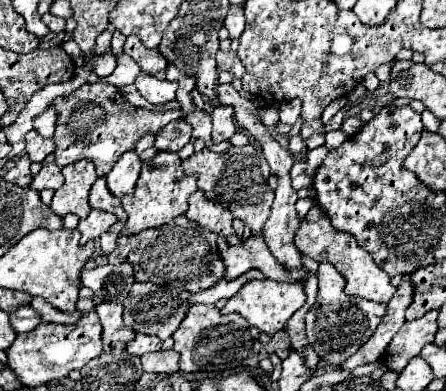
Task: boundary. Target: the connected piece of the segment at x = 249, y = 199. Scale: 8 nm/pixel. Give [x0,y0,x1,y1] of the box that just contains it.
[182,144,274,238]

